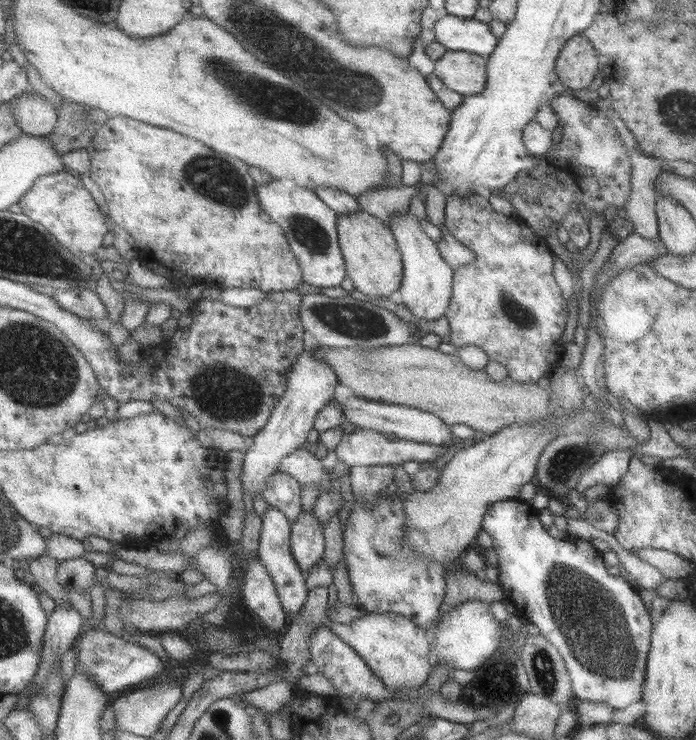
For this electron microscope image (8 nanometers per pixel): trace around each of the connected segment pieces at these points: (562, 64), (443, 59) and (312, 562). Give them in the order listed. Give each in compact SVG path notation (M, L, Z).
M584 34L574 35L560 51L555 70L569 88L588 88L600 66L600 54Z
M446 51L435 64L434 74L450 90L470 96L487 84L487 58L466 51Z
M313 511L303 512L293 523L294 556L308 574L319 565L326 554L325 527Z

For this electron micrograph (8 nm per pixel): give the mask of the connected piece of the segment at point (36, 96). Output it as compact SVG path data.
M33 89L8 103L17 114L19 125L32 136L48 136L59 128L58 109Z

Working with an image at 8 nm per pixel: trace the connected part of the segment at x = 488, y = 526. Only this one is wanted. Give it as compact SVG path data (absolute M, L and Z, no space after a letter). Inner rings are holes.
M508 499L492 503L488 507L487 516L484 517L483 530L485 530L494 539L493 548L499 555L499 577L500 586L504 590L506 596L517 609L518 616L525 617L532 624L538 626L539 634L541 634L552 646L557 648L557 651L564 659L576 699L587 700L588 702L603 702L608 706L616 709L624 709L632 702L641 700L643 684L645 681L645 670L648 658L648 653L651 647L651 632L654 626L654 621L648 610L640 599L638 588L630 584L624 577L613 576L606 571L603 555L596 550L591 542L580 538L565 538L562 540L554 539L548 532L547 528L540 522L538 518L538 510L530 503L526 503L519 499Z

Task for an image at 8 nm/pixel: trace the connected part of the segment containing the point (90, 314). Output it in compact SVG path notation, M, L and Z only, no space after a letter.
M84 288L84 290L57 290L53 296L64 309L87 319L108 321L108 306L102 302L100 294Z

